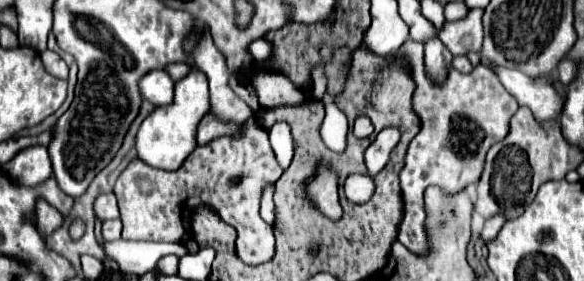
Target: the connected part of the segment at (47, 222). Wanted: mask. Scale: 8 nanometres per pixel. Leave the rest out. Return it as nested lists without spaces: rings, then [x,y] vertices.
[[[45,201],[37,203],[37,219],[39,219],[39,231],[43,239],[51,235],[53,231],[57,231],[63,223],[63,217],[53,207],[49,207]]]

